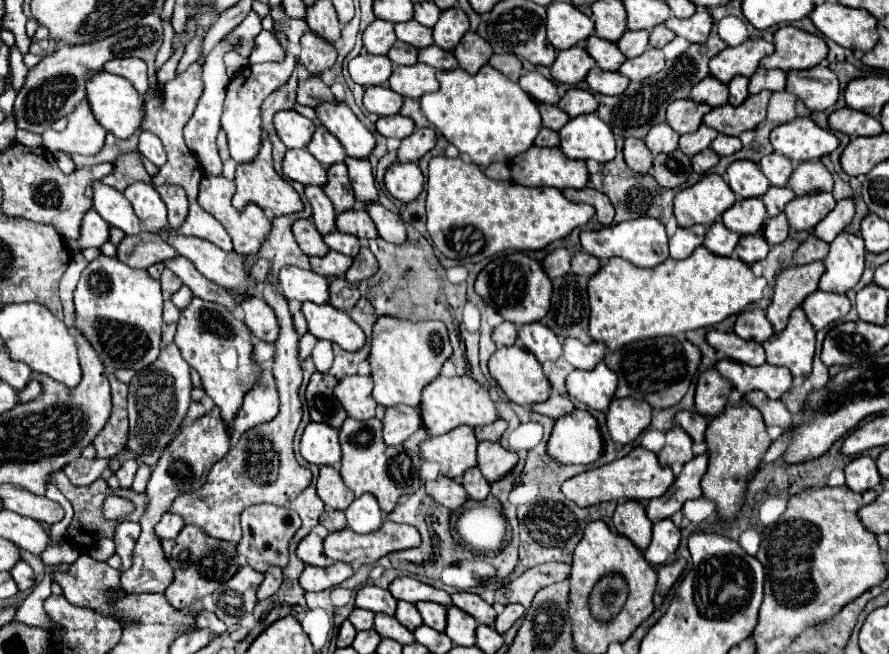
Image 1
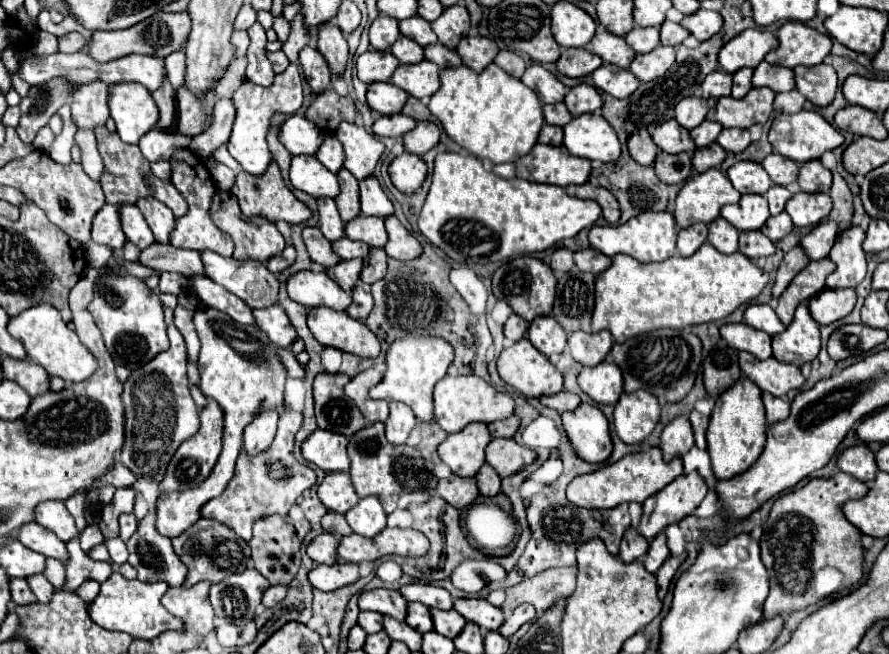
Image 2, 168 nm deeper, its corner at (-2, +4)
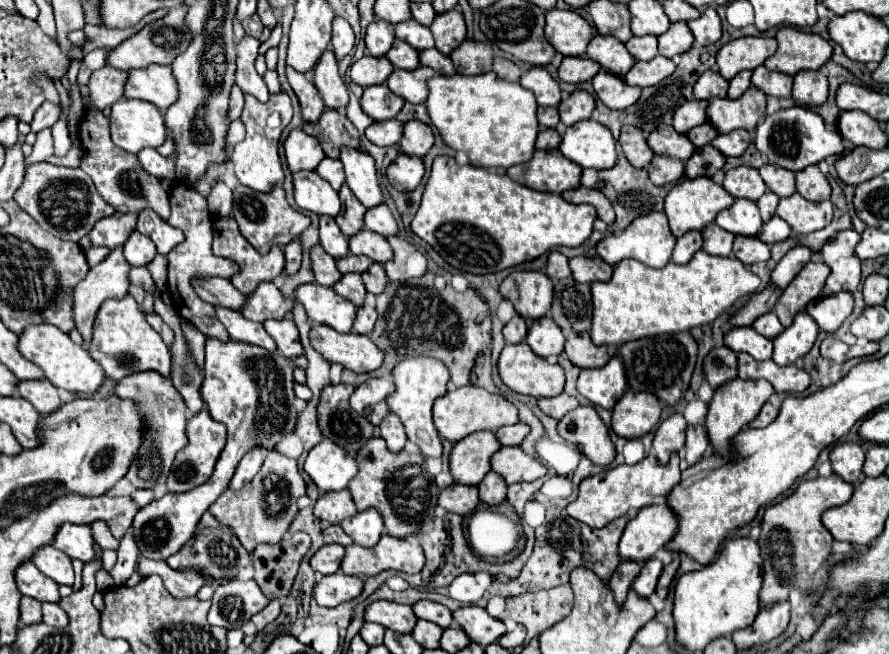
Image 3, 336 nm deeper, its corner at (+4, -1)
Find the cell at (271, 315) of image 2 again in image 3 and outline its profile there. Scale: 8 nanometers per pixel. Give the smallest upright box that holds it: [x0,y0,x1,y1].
[262,319,302,359]

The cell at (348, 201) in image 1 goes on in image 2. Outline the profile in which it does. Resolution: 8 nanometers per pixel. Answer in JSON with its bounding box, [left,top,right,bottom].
[336,168,360,222]

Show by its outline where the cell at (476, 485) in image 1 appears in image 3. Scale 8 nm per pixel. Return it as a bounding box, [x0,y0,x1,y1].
[478,471,506,505]

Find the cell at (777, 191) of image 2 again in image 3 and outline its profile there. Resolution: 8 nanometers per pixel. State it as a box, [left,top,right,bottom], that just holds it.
[758,191,780,221]

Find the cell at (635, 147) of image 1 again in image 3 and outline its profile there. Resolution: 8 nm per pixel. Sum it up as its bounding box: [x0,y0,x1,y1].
[618,125,654,167]

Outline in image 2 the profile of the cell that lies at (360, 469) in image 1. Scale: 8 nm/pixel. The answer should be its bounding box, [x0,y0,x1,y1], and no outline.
[348,424,436,514]

